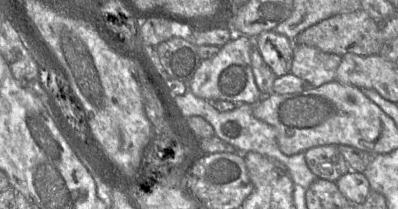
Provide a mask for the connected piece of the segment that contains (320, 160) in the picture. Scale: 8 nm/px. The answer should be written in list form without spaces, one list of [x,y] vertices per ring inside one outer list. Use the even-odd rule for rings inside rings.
[[[338,145],[313,147],[305,151],[305,160],[316,177],[336,182],[350,171],[350,167],[340,153]]]

